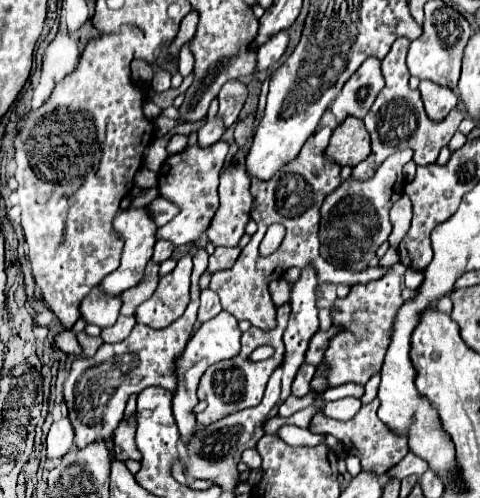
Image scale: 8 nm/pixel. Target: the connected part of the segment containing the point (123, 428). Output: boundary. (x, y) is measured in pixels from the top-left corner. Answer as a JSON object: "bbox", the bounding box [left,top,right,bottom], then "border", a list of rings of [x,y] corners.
{"bbox":[114,418,140,460],"border":[[[130,418],[128,424],[120,424],[116,428],[116,432],[114,432],[114,454],[116,454],[116,458],[140,460],[140,452],[136,450],[136,444],[134,444],[134,428],[136,428],[134,418]]]}

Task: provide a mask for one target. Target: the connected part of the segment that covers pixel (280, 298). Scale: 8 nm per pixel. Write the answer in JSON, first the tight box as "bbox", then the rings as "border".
{"bbox":[270,278,290,306],"border":[[[278,278],[278,280],[272,280],[270,282],[270,294],[272,294],[272,300],[276,306],[284,304],[290,300],[290,284],[284,280],[284,278]]]}

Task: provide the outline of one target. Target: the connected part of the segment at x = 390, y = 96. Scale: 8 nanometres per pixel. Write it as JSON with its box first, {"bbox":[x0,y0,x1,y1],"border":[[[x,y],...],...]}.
{"bbox":[352,38,464,180],"border":[[[398,38],[392,44],[392,48],[386,54],[386,58],[382,60],[382,74],[384,74],[386,86],[382,88],[382,92],[378,94],[376,102],[372,104],[372,108],[368,110],[368,114],[364,116],[366,130],[368,130],[368,134],[372,138],[372,152],[370,152],[370,156],[364,162],[360,162],[358,166],[352,168],[352,178],[356,178],[356,180],[368,180],[368,178],[372,178],[372,174],[376,172],[376,168],[390,154],[394,154],[396,150],[404,150],[404,146],[414,150],[416,164],[436,162],[440,148],[450,142],[450,138],[458,130],[458,124],[464,120],[464,112],[460,112],[458,108],[454,108],[442,122],[432,122],[426,116],[420,92],[408,88],[408,78],[410,78],[410,72],[406,68],[408,46],[410,46],[408,38]]]}

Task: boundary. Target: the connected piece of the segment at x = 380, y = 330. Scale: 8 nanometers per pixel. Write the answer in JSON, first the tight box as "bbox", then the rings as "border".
{"bbox":[322,262,406,388],"border":[[[398,262],[390,268],[386,276],[380,280],[368,282],[368,284],[354,284],[350,286],[350,292],[346,298],[336,298],[334,306],[330,308],[332,314],[332,326],[342,328],[338,334],[334,334],[328,342],[328,350],[324,352],[322,366],[326,366],[326,382],[330,388],[346,382],[354,382],[364,386],[372,374],[380,372],[386,348],[390,344],[390,330],[392,320],[396,316],[396,310],[404,304],[400,292],[402,292],[402,276],[406,268]]]}

